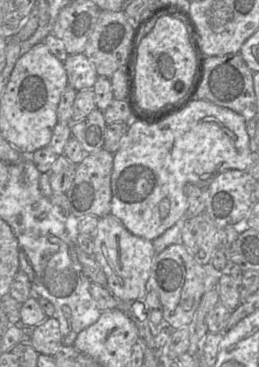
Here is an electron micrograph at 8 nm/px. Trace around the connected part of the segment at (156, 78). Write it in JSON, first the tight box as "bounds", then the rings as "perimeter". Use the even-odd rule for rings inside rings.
{"bounds":[135,16,200,114],"perimeter":[[[163,16],[143,31],[135,64],[135,96],[138,104],[152,114],[192,98],[199,85],[200,57],[188,27],[180,20]]]}

